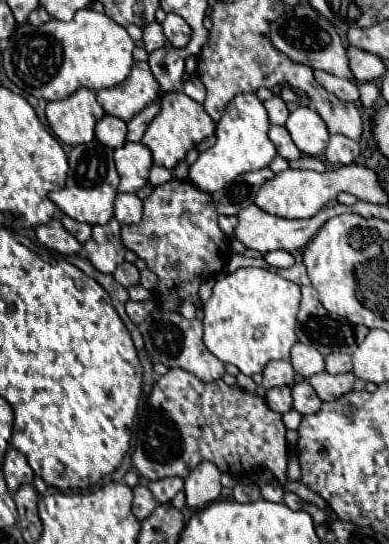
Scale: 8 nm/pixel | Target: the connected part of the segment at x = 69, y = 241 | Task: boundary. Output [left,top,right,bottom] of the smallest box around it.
[35,219,81,255]

